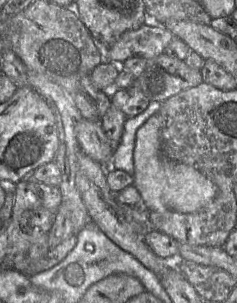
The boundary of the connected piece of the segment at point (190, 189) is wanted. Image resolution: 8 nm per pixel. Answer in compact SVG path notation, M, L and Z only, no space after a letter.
M159 111L151 116L136 133L134 148L134 183L142 197L142 205L149 211L178 211L192 213L208 205L216 196L216 185L194 167L166 160L161 151L162 116Z

